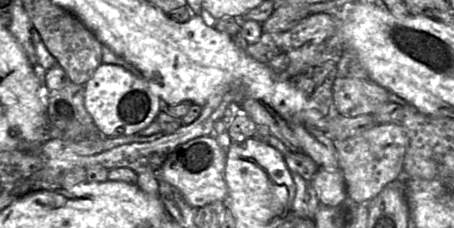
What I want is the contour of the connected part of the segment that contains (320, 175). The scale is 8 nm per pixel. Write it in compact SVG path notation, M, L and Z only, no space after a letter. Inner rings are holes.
M319 168L310 183L321 205L339 207L348 199L345 179L340 170Z

